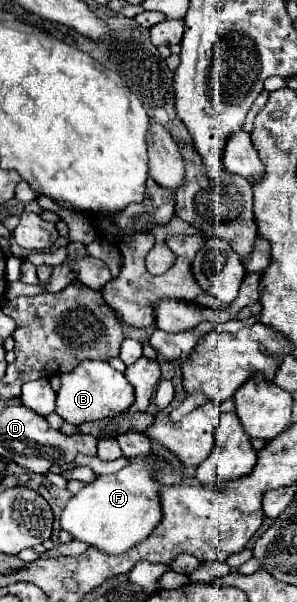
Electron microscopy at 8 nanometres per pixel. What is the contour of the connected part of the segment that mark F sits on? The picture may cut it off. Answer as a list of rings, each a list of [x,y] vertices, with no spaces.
[[[155,456],[133,458],[123,470],[99,476],[93,484],[77,492],[61,512],[61,528],[75,540],[81,540],[101,552],[121,554],[147,538],[161,520],[159,484],[151,476],[151,460]]]

